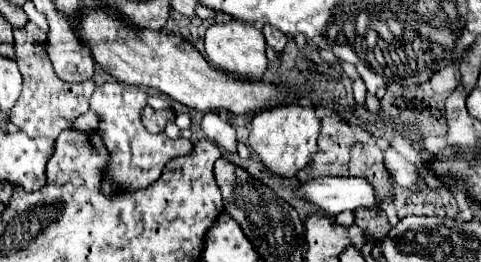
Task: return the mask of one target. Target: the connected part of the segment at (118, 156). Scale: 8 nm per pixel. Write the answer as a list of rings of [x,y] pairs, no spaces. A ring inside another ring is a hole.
[[[115,80],[97,86],[91,96],[91,110],[103,118],[99,124],[99,132],[111,152],[111,162],[107,166],[107,176],[103,184],[103,190],[107,194],[119,188],[147,188],[161,176],[167,160],[189,154],[193,148],[193,144],[185,138],[171,140],[165,134],[151,134],[145,130],[145,126],[141,124],[141,112],[147,105],[147,98],[148,95],[138,87]]]

